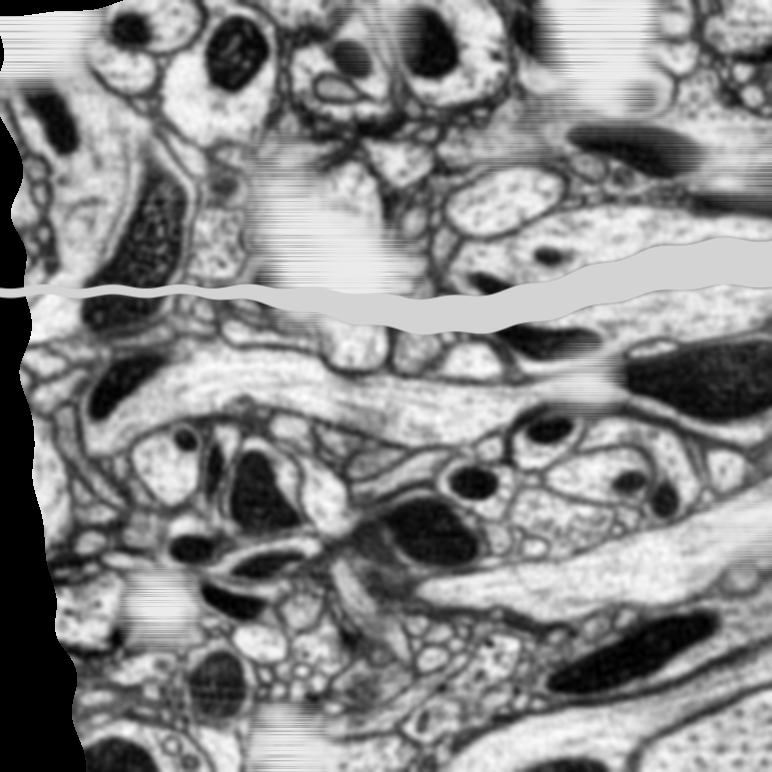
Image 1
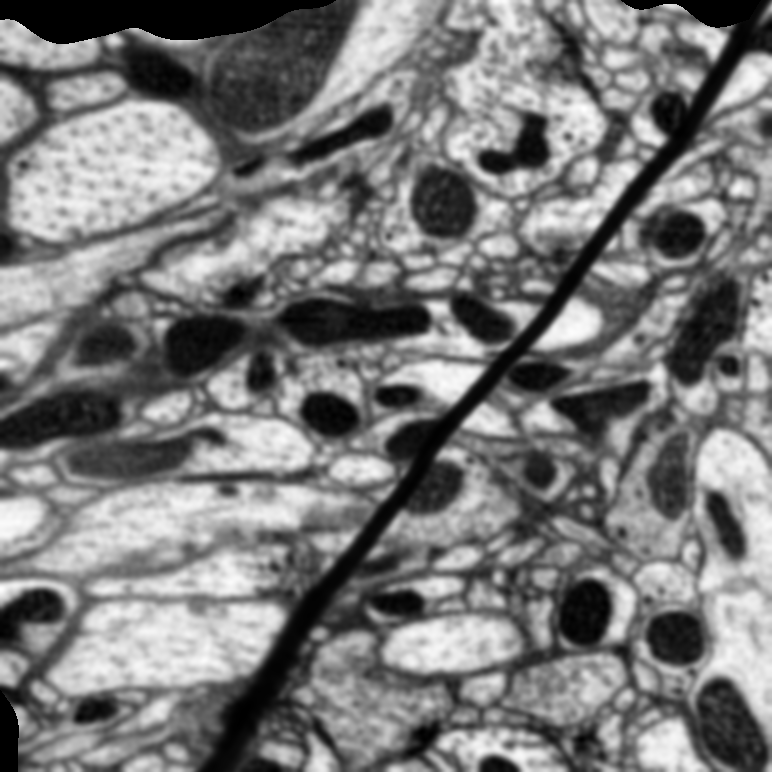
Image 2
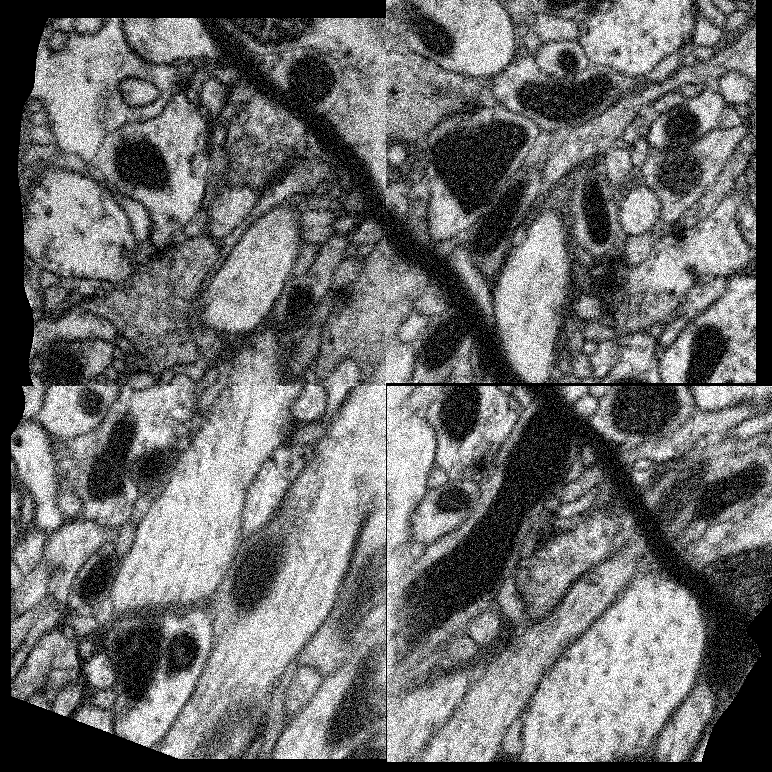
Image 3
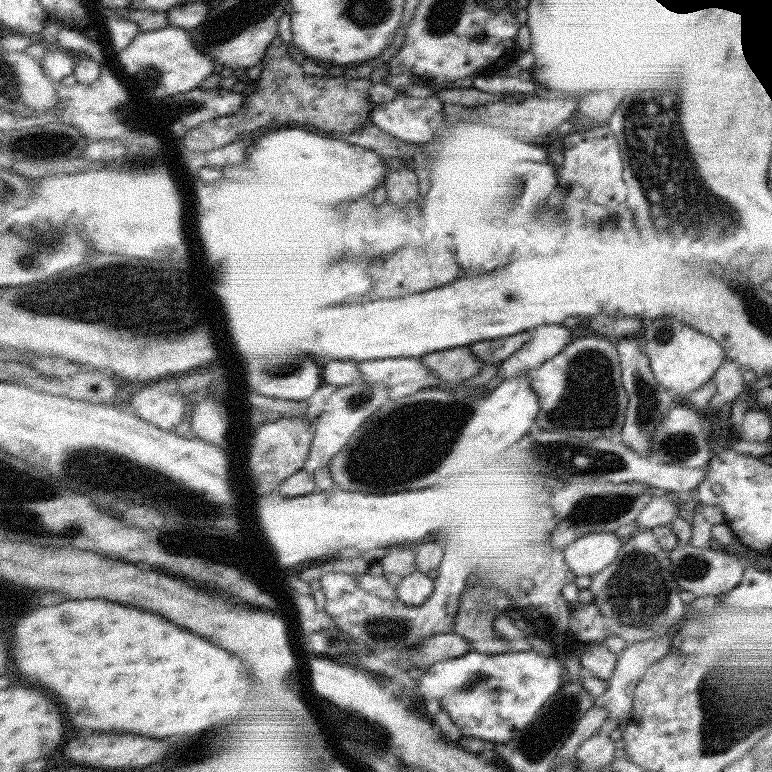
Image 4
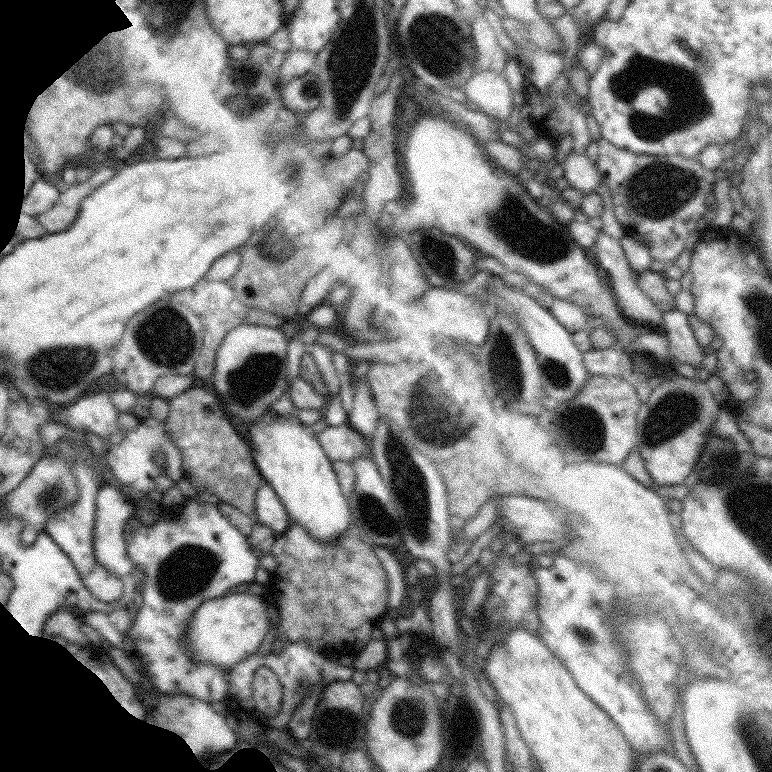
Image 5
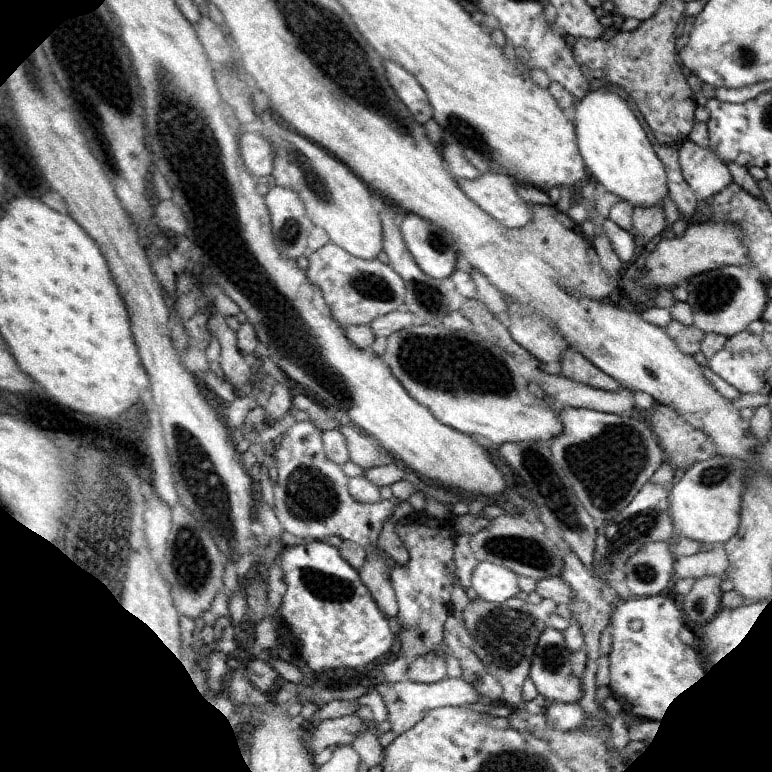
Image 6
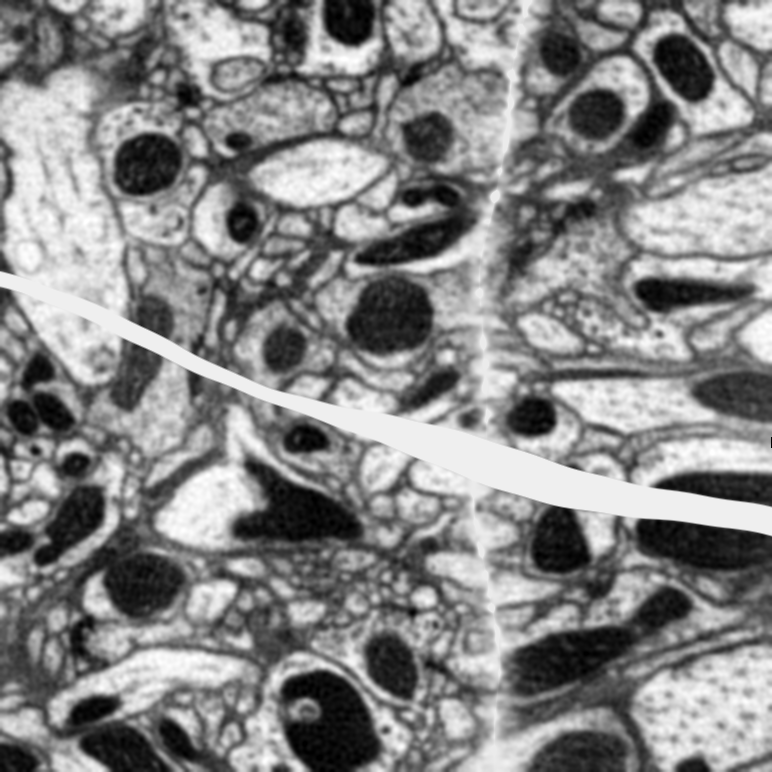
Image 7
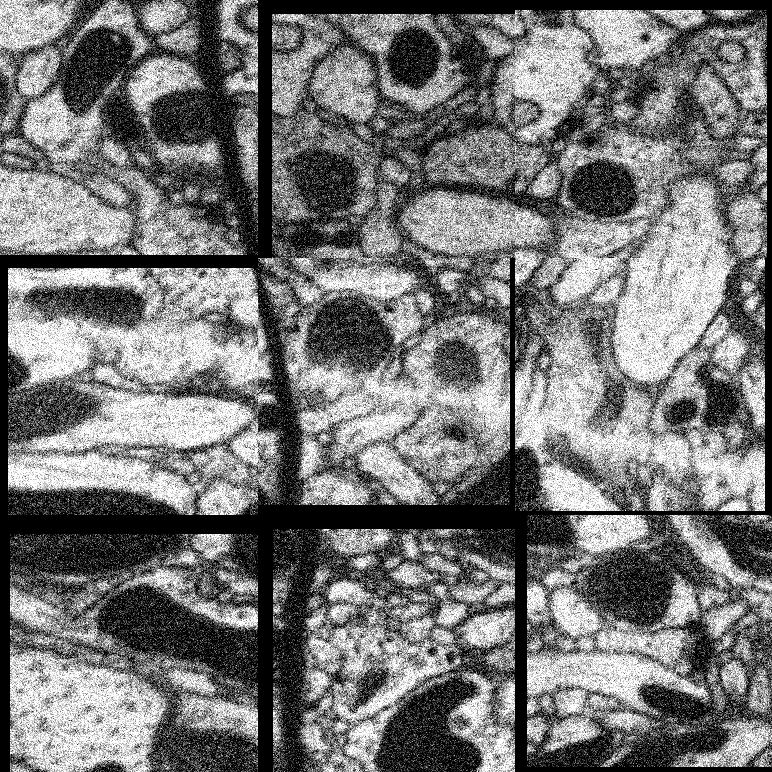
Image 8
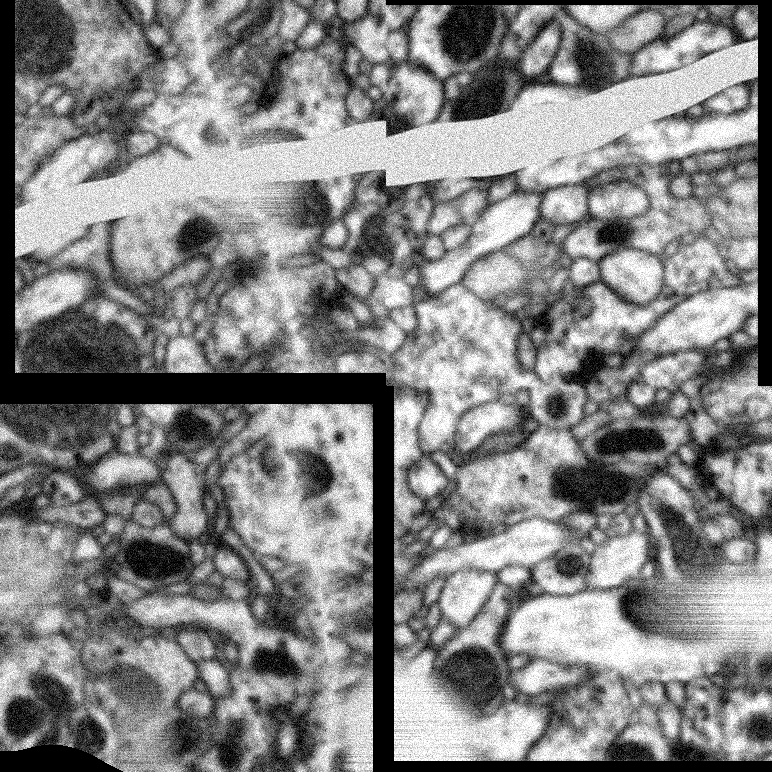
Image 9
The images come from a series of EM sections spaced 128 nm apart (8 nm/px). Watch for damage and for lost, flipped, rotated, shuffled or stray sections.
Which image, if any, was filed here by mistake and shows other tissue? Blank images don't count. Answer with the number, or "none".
9

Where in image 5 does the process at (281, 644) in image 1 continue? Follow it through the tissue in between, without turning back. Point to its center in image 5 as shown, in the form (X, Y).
(488, 89)

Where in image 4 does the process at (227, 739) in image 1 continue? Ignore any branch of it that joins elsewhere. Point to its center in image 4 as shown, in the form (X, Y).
(634, 660)

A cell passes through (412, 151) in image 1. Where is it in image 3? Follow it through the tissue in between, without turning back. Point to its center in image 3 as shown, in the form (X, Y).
(231, 206)

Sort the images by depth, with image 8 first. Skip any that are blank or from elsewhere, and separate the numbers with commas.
8, 7, 5, 2, 3, 6, 4, 1

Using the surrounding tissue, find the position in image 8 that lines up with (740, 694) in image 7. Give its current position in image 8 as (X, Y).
(63, 699)

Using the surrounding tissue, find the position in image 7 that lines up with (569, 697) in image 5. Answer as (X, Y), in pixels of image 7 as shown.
(687, 240)

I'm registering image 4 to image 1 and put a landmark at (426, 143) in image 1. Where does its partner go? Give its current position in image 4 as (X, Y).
(380, 94)

